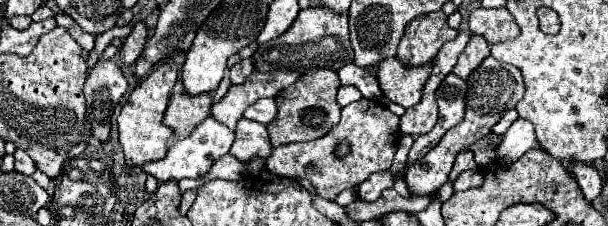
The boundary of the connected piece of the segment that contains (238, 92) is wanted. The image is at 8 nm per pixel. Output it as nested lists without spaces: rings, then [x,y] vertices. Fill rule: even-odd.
[[[254,71],[246,83],[232,85],[226,97],[220,103],[212,105],[212,115],[230,129],[236,129],[238,119],[244,111],[262,97],[276,97],[284,87],[292,85],[300,78],[298,71],[278,71],[278,73],[260,73]]]

